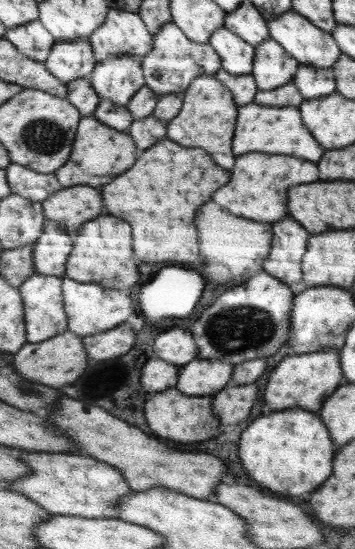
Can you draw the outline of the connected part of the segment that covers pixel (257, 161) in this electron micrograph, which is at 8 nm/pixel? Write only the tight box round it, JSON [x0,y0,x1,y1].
[212,152,318,223]

